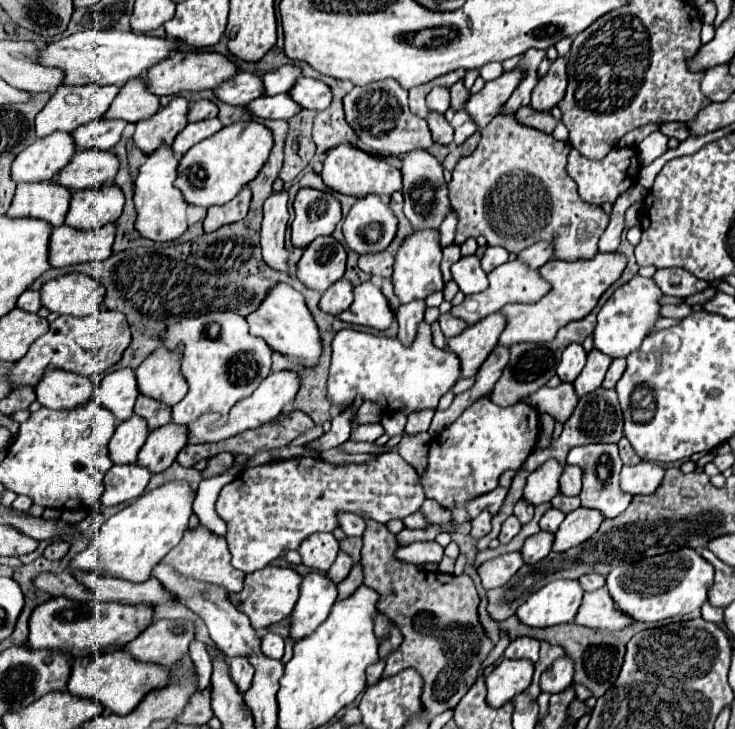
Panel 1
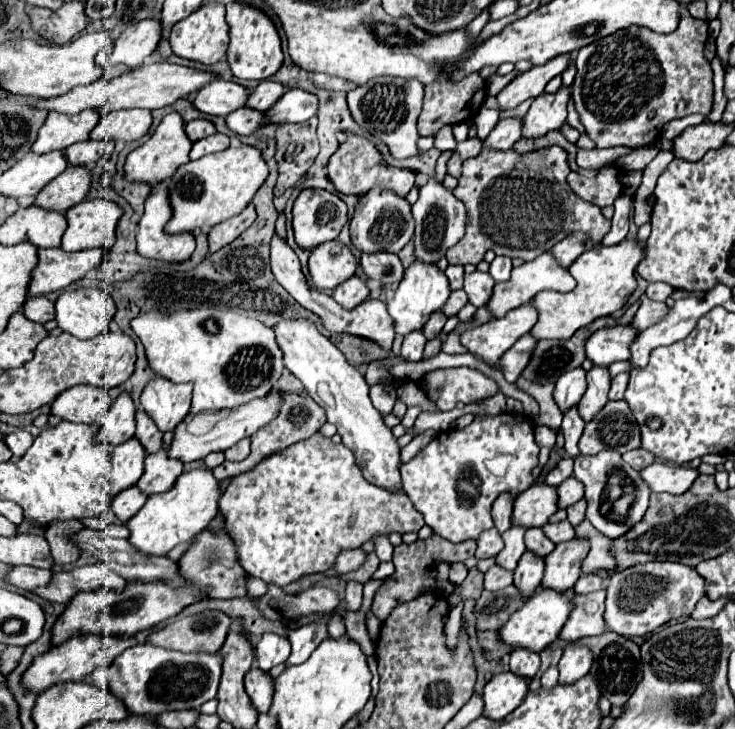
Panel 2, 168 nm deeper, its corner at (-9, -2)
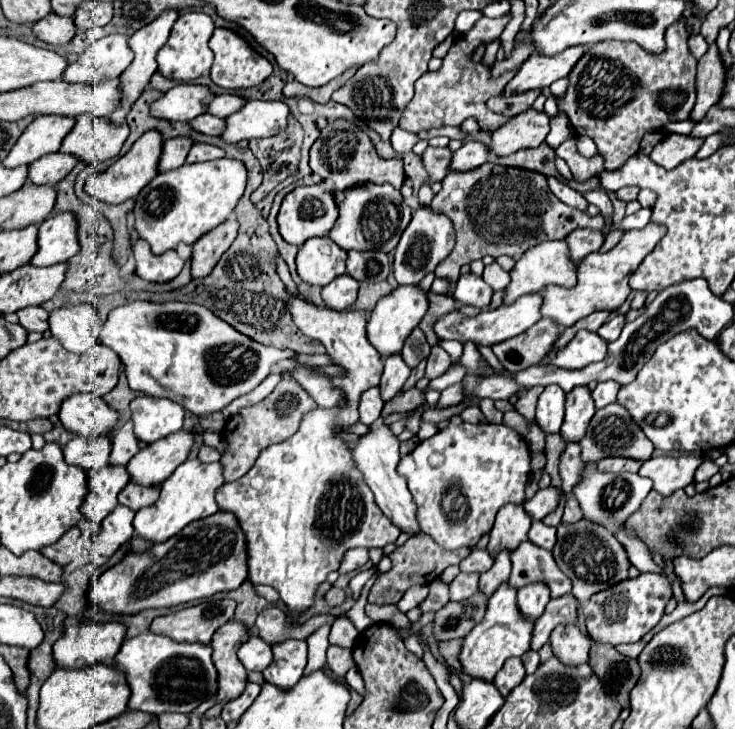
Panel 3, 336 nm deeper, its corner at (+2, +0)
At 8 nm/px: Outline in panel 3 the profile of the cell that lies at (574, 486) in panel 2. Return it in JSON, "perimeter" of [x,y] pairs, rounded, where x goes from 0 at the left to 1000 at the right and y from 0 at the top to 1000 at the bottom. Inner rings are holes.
{"perimeter":[[[751,667],[732,672],[716,691],[713,700],[724,708],[724,713],[737,713],[743,705],[748,705],[762,689],[762,675]]]}

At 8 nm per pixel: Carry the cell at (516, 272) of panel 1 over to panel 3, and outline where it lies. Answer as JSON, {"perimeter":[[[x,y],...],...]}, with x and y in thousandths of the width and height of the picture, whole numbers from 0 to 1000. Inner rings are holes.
{"perimeter":[[[754,329],[754,332],[740,332],[732,335],[729,340],[721,340],[713,346],[713,351],[702,359],[699,370],[694,373],[697,387],[688,395],[688,406],[686,406],[686,417],[699,414],[702,409],[713,406],[713,403],[724,403],[732,401],[737,395],[743,395],[746,390],[759,390],[767,395],[784,392],[784,359],[776,354],[773,346],[773,335],[770,329]]]}

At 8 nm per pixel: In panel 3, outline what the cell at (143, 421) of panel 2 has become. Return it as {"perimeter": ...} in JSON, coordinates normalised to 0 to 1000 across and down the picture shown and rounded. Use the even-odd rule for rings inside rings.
{"perimeter":[[[171,579],[158,590],[158,598],[152,598],[152,620],[147,628],[150,639],[171,639],[185,623],[188,623],[188,604],[180,593],[180,579]]]}

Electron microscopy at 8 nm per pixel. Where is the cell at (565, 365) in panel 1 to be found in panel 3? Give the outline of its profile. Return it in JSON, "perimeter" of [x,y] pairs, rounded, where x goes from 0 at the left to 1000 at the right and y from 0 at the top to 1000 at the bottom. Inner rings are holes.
{"perimeter":[[[743,529],[729,557],[729,582],[740,595],[759,595],[767,576],[767,549],[770,540],[765,532]]]}

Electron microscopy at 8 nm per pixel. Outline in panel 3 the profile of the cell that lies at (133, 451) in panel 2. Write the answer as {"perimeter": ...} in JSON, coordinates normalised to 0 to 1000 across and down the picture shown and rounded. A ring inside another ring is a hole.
{"perimeter":[[[139,642],[120,650],[120,680],[112,691],[112,705],[122,716],[125,727],[139,724],[141,711],[161,694],[161,678],[174,664],[171,642]]]}

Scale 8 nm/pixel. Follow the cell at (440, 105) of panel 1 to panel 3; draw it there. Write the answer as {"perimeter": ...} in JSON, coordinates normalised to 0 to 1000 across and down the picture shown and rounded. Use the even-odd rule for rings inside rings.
{"perimeter":[[[536,176],[533,189],[531,189],[531,198],[533,198],[533,203],[536,203],[541,211],[558,209],[566,195],[569,195],[569,187],[566,187],[563,181],[555,181],[555,178],[547,178],[547,176]]]}

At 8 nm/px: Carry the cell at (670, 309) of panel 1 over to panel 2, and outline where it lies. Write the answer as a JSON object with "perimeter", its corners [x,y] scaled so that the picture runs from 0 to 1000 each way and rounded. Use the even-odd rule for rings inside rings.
{"perimeter":[[[875,406],[872,409],[872,422],[867,425],[867,431],[859,439],[859,444],[864,450],[869,450],[869,453],[878,453],[878,450],[899,442],[910,431],[910,425],[913,422],[905,414],[888,414],[888,412],[883,412],[883,409]]]}

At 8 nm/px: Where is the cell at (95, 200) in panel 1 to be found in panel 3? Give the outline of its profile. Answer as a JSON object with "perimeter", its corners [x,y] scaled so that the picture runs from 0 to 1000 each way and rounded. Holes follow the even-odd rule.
{"perimeter":[[[73,294],[52,313],[52,346],[44,351],[44,365],[71,365],[93,359],[109,337],[103,337],[103,299],[98,294]]]}

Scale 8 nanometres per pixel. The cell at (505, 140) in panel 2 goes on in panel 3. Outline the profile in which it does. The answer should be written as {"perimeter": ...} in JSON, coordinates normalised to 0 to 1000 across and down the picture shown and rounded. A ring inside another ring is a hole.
{"perimeter":[[[637,195],[615,211],[612,233],[615,236],[637,236],[642,230],[650,230],[659,222],[664,222],[664,200],[653,198],[653,195]]]}

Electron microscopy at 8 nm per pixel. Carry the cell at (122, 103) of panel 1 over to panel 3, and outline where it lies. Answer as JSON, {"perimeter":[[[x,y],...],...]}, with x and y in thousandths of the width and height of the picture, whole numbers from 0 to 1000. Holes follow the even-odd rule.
{"perimeter":[[[103,159],[103,170],[84,192],[82,209],[103,214],[114,225],[136,225],[161,214],[174,181],[174,170],[155,173],[141,162]]]}

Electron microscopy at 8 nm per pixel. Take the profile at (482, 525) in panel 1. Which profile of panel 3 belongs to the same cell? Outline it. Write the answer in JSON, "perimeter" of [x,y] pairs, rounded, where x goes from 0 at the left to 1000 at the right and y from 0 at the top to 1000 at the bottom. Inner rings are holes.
{"perimeter":[[[645,752],[642,760],[626,771],[626,785],[634,785],[634,787],[650,785],[650,787],[656,787],[656,785],[661,785],[664,779],[669,779],[669,774],[672,774],[672,771],[669,771],[669,765],[664,763],[664,754],[650,754],[650,752]]]}

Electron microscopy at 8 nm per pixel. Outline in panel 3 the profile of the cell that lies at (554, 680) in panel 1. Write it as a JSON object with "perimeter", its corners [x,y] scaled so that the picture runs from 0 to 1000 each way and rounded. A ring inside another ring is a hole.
{"perimeter":[[[762,856],[751,864],[748,883],[754,900],[767,911],[795,911],[800,908],[800,894],[805,878],[789,864],[786,856]]]}

